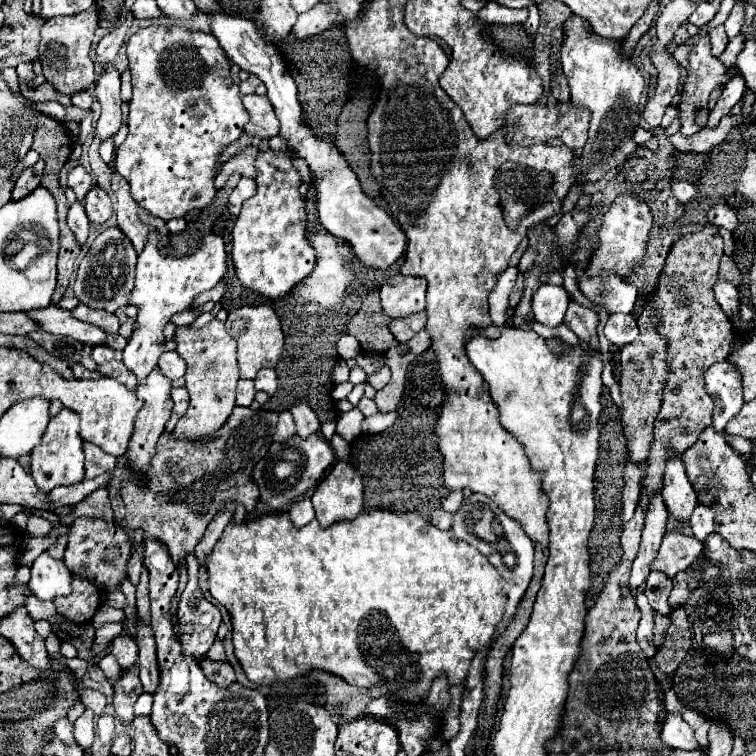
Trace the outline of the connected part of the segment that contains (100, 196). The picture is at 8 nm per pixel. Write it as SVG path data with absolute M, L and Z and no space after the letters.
M94 188L94 190L90 190L86 194L84 208L86 208L86 214L88 214L88 218L90 218L92 224L104 224L114 214L112 198L102 188Z

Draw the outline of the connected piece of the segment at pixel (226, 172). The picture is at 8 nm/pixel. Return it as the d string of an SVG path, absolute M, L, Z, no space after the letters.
M248 146L246 150L242 150L238 156L234 156L232 160L228 160L222 170L218 172L214 184L216 188L222 188L226 184L226 178L234 172L240 172L240 176L248 176L248 178L256 178L256 168L254 168L254 160L258 156L258 148L256 146Z

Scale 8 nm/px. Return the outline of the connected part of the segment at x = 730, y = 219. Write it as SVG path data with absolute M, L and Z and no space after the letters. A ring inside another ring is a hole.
M714 204L708 210L708 222L718 226L718 228L726 228L726 230L734 230L736 226L736 214L732 212L732 208L728 204Z

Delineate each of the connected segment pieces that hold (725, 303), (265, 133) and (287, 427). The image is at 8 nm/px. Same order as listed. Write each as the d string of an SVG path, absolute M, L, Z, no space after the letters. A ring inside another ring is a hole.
M718 280L714 286L714 296L728 318L732 318L732 314L740 312L740 292L734 284Z
M248 94L242 98L244 108L250 114L250 122L246 124L246 132L250 136L258 136L258 138L270 138L278 134L280 122L274 114L272 104L268 102L266 96L258 96L258 94Z
M282 412L280 420L278 420L278 426L276 426L276 432L274 432L274 442L286 442L292 436L296 436L296 426L294 426L292 414Z

